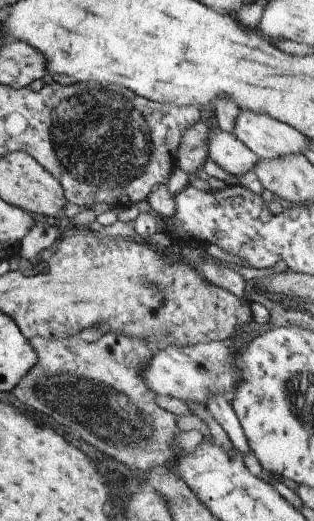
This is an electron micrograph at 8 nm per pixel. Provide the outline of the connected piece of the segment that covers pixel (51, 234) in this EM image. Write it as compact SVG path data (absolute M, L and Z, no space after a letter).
M34 222L27 234L20 240L17 256L25 258L29 267L41 267L43 264L39 260L39 252L52 249L60 237L60 231L61 228Z

